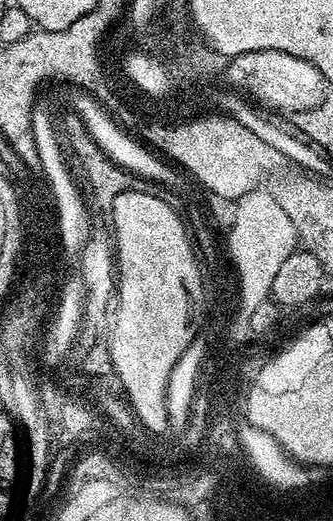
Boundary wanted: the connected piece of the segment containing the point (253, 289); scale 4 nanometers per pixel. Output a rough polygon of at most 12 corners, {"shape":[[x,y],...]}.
{"shape":[[272,192],[235,201],[233,251],[253,310],[298,248]]}

